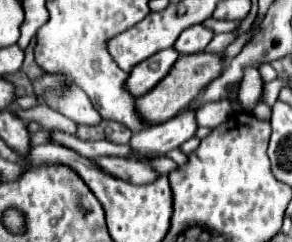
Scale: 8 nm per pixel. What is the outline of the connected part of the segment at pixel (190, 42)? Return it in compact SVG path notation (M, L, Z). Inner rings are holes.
M193 25L189 29L185 29L177 43L173 45L173 49L177 49L179 55L193 55L193 53L201 53L205 49L205 45L213 39L213 31L209 31L203 25Z

